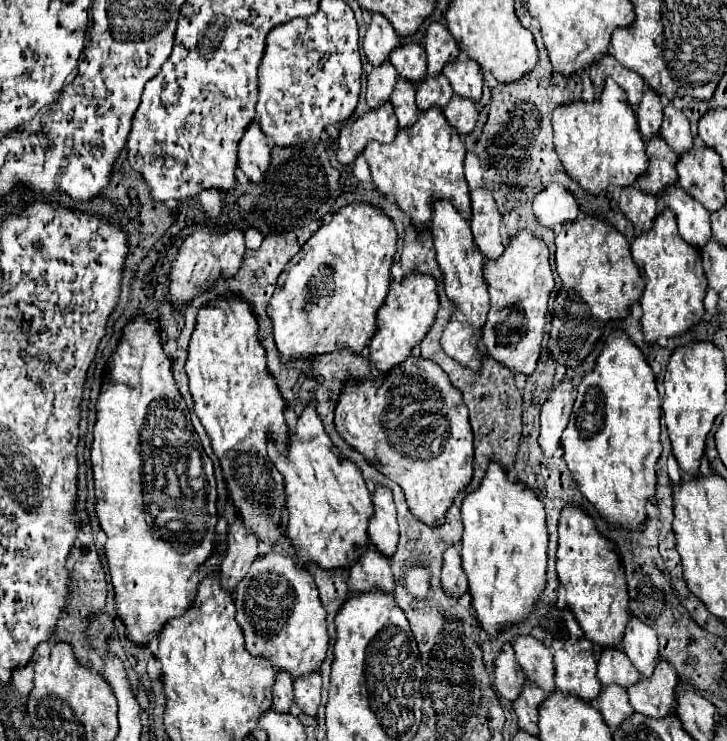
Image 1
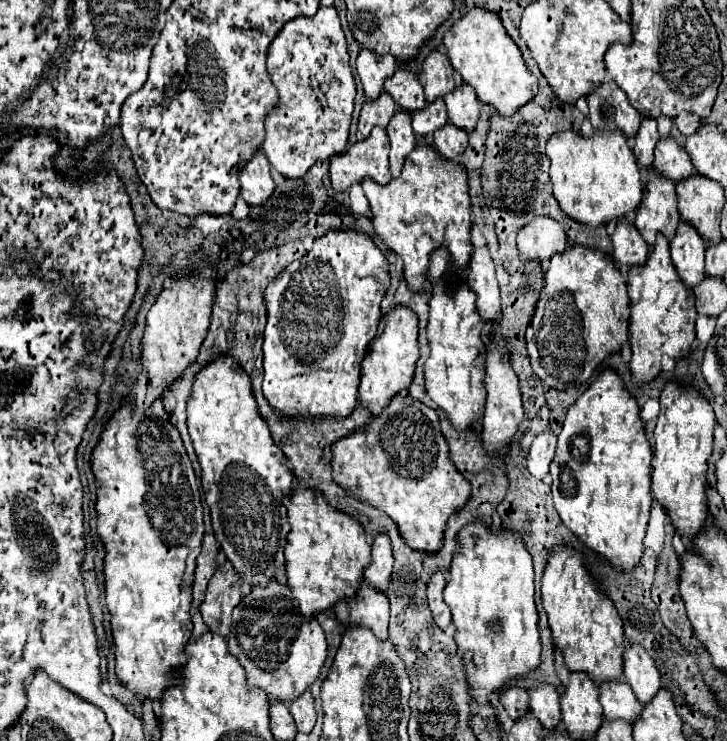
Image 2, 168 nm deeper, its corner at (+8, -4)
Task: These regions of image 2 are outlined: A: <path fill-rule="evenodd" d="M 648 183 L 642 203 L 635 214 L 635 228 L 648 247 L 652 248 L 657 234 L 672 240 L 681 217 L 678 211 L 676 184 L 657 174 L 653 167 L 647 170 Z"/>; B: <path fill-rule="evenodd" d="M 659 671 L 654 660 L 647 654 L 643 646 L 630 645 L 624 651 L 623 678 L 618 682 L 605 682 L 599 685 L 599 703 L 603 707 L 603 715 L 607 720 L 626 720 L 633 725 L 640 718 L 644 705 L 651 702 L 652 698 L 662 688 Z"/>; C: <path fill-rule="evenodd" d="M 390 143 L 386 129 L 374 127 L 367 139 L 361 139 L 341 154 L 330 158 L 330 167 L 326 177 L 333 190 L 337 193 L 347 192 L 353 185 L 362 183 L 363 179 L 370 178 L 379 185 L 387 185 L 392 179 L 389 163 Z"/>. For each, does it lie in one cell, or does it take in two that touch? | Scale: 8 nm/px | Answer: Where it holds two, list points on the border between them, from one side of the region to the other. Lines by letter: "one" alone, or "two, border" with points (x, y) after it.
A: one
B: two, border (623, 678), (632, 690), (635, 698), (643, 705)
C: one

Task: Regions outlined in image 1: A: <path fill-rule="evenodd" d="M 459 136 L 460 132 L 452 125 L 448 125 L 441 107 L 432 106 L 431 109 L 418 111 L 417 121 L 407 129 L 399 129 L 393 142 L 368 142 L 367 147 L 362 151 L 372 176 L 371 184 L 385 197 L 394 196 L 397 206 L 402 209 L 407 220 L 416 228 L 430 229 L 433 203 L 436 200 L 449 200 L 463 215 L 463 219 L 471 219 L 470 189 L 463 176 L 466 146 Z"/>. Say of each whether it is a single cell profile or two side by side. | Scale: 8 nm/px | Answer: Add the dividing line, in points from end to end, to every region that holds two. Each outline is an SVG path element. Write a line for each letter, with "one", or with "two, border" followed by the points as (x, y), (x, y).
A: one

